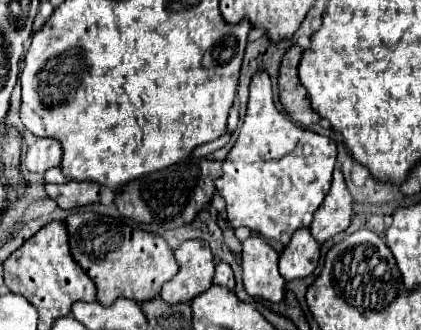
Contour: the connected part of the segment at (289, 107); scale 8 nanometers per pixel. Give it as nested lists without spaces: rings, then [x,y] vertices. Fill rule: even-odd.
[[[292,45],[282,57],[280,75],[278,75],[278,91],[280,91],[280,101],[284,109],[290,113],[290,117],[308,127],[312,123],[318,123],[320,115],[314,113],[308,93],[298,79],[300,57],[302,57],[302,49],[298,45]]]

